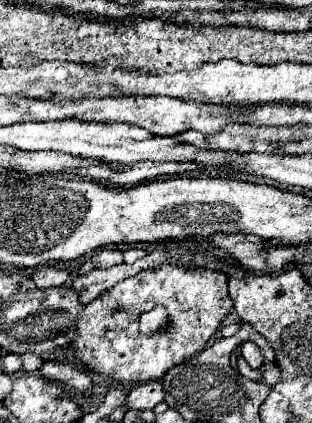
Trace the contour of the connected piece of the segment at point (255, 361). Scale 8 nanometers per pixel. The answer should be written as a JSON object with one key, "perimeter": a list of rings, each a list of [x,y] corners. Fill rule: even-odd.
{"perimeter":[[[243,342],[241,344],[241,356],[247,360],[247,364],[251,368],[259,368],[263,364],[263,354],[261,354],[259,346],[253,344],[253,342]]]}

